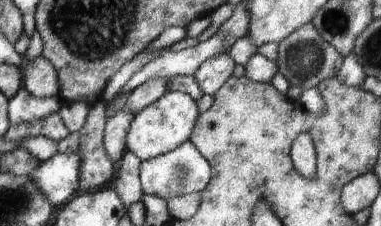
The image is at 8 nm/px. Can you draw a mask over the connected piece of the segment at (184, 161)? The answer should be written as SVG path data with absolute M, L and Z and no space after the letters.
M187 141L174 151L148 161L142 161L139 169L139 178L141 192L144 195L156 195L166 200L170 195L188 195L204 191L208 182L210 182L211 167L198 153L198 150Z

